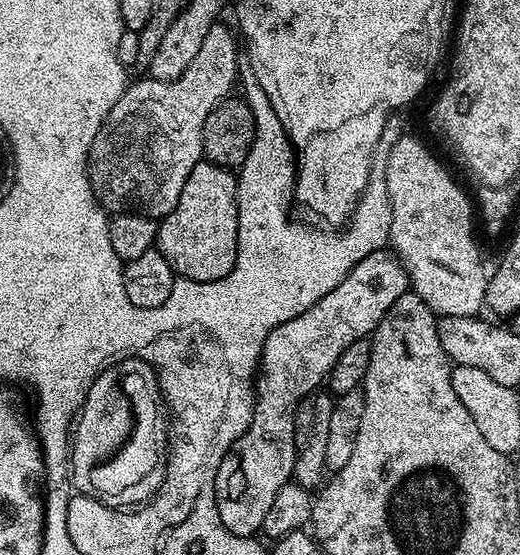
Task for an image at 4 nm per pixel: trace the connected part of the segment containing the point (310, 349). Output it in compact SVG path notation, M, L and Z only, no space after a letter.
M381 249L362 257L362 261L358 261L358 265L354 265L354 269L350 269L350 273L346 273L341 283L330 289L330 293L326 293L322 301L310 305L306 313L298 313L298 317L278 325L278 329L268 334L260 354L258 374L254 380L256 405L252 420L240 439L226 453L217 473L218 514L222 519L222 525L230 533L238 537L252 537L261 530L266 513L274 503L278 491L292 479L298 450L294 441L294 417L299 403L321 390L328 374L332 372L334 361L338 361L341 353L349 345L354 345L354 341L369 338L382 321L382 317L386 317L390 305L394 305L394 301L398 301L398 297L402 297L402 293L409 290L409 287L408 274L403 263L391 250Z

